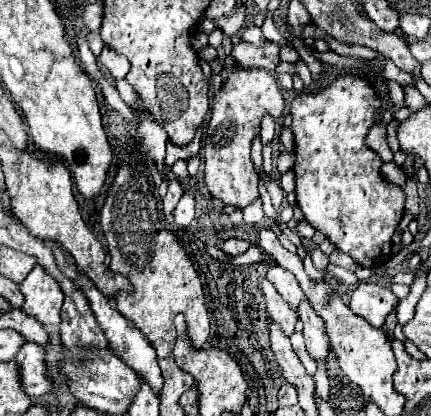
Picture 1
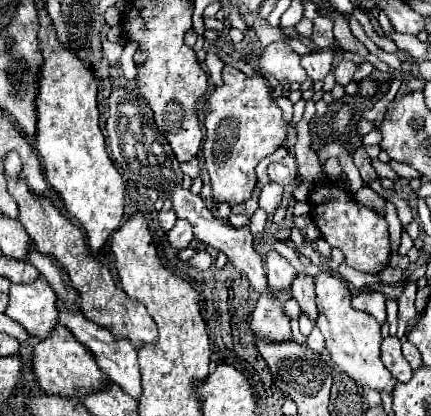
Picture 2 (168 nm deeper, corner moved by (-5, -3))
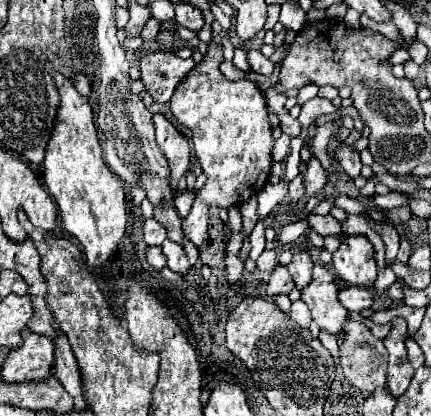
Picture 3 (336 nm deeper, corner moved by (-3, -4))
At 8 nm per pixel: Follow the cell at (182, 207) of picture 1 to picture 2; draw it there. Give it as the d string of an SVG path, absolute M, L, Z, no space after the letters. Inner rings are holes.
M177 220L175 228L167 234L167 238L173 248L187 248L189 242L193 240L193 230L189 228L187 220Z

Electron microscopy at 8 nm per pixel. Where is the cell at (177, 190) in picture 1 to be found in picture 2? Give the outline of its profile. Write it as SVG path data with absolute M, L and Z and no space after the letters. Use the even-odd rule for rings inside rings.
M165 200L163 208L159 210L159 222L161 222L161 228L163 228L165 232L169 232L169 230L173 228L175 220L177 220L177 216L175 216L175 212L173 212L173 204L169 204L169 200Z

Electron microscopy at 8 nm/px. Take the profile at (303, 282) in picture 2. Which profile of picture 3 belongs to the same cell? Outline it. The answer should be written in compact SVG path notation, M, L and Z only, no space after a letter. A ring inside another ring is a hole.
M303 249L303 251L295 253L293 259L291 259L291 263L289 263L287 267L289 267L289 273L291 273L293 279L295 279L297 289L303 289L303 287L309 285L309 281L311 281L311 271L313 271L313 259L311 259L309 251Z

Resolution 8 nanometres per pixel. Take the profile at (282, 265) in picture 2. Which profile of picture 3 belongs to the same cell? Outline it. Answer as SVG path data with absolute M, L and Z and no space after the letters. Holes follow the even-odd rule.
M263 251L261 257L257 259L257 269L259 271L273 271L277 267L277 253L275 251Z

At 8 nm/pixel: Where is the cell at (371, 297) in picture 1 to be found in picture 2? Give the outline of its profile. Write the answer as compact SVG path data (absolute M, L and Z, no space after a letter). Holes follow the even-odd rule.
M361 292L353 298L353 308L371 314L377 318L379 324L385 324L387 312L385 312L385 296L381 292Z

